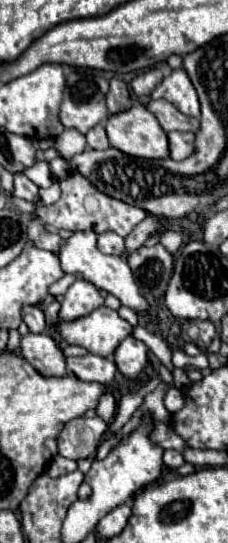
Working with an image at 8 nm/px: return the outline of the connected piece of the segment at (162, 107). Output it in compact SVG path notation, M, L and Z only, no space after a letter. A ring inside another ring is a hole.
M152 100L148 104L148 110L158 118L160 126L166 132L172 130L180 130L180 132L198 132L200 130L200 122L192 116L184 116L178 108L174 108L168 100Z

